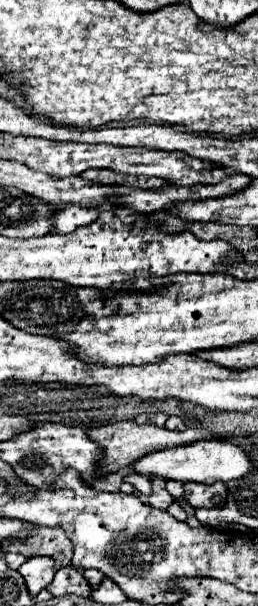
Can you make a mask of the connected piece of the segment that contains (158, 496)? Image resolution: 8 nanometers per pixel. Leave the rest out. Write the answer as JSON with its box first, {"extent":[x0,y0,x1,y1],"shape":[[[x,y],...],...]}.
{"extent":[148,475,174,511],"shape":[[[154,475],[154,477],[150,477],[150,483],[152,483],[152,495],[148,497],[148,505],[162,509],[162,511],[168,509],[168,505],[174,501],[174,497],[166,489],[166,479]]]}

